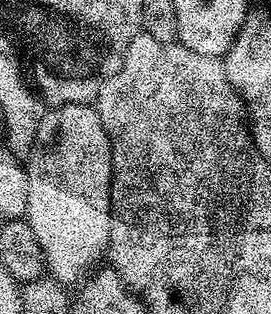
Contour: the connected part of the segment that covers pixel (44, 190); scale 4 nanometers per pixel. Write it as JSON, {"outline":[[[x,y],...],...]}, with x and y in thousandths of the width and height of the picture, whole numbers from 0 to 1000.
{"outline":[[[339,334],[196,338],[185,354],[151,366],[122,484],[100,503],[107,583],[92,694],[114,739],[129,739],[129,764],[144,764],[144,790],[159,790],[177,869],[229,904],[295,901],[362,844],[354,834],[391,818],[402,790],[417,697],[417,478],[402,468],[380,382]]]}

